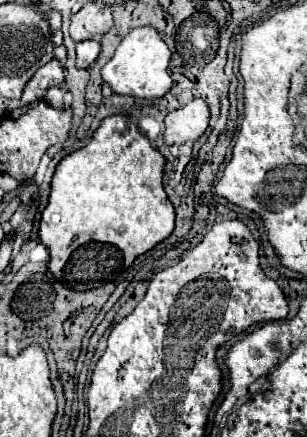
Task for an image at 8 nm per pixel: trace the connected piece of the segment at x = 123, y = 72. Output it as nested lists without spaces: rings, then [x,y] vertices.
[[[151,26],[135,28],[123,38],[115,56],[101,68],[101,76],[103,76],[103,82],[111,86],[115,94],[145,98],[145,100],[163,98],[171,90],[171,76],[167,68],[169,58],[171,58],[171,52],[155,28]]]

